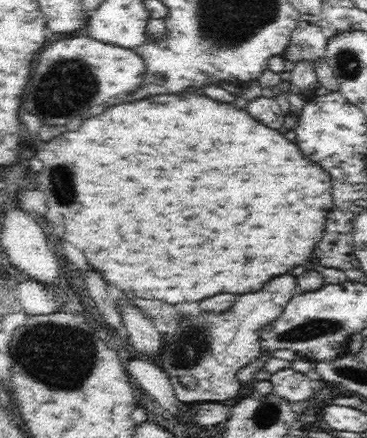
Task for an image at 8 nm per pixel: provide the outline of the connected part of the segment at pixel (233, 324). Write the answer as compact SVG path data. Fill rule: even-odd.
M284 274L254 294L238 296L234 306L226 312L203 311L204 314L192 314L180 320L178 330L160 352L159 363L170 374L183 407L205 401L221 402L238 396L242 384L238 379L240 368L261 356L260 330L282 314L294 294L296 278Z

